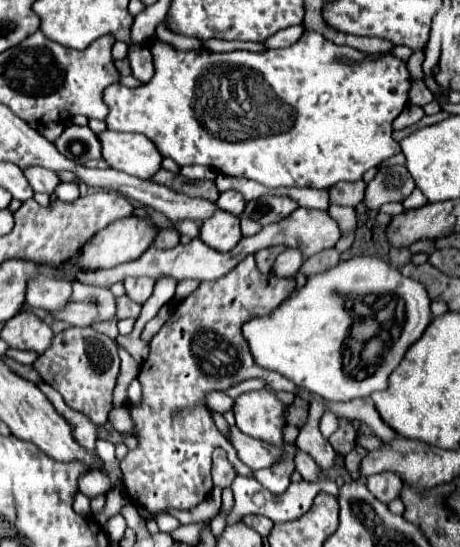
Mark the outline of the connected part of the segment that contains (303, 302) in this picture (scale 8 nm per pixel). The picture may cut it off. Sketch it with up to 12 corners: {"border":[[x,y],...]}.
{"border":[[376,256],[310,276],[242,332],[328,402],[388,388],[430,324]]}

